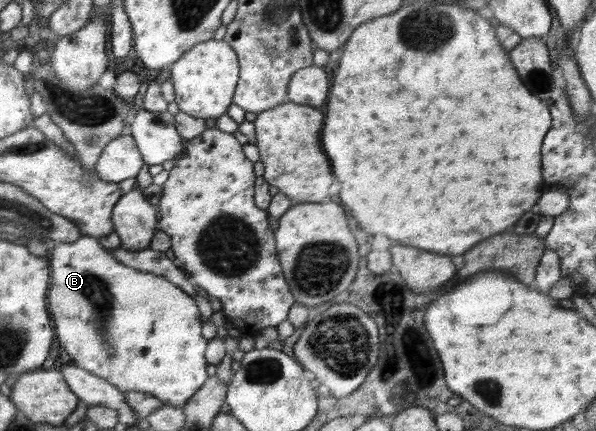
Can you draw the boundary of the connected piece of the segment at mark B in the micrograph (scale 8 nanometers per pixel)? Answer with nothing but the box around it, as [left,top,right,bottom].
[50,235,206,407]

